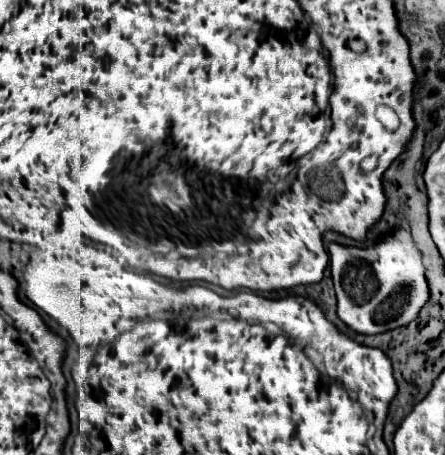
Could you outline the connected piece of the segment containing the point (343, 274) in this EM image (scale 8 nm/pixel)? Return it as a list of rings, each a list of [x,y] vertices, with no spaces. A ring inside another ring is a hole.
[[[407,230],[387,234],[369,248],[329,244],[327,252],[337,294],[337,316],[357,334],[379,334],[405,326],[429,298],[421,252]]]

